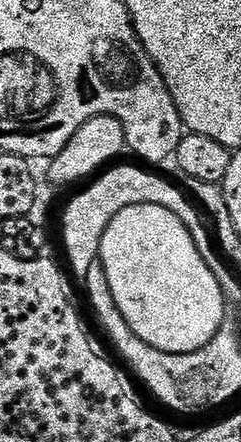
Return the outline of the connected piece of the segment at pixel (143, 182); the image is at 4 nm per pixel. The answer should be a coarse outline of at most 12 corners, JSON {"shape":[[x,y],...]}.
{"shape":[[115,164],[74,196],[62,243],[77,282],[127,207],[191,198],[149,168]]}

